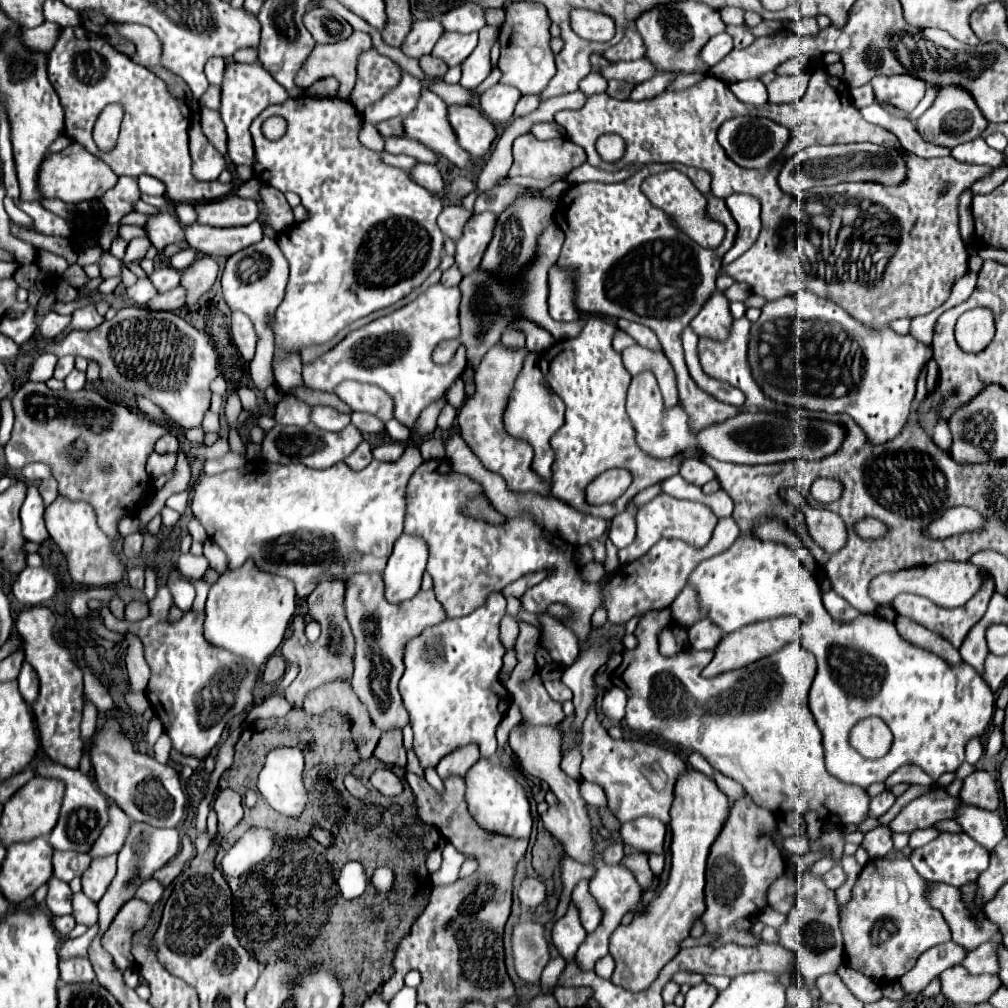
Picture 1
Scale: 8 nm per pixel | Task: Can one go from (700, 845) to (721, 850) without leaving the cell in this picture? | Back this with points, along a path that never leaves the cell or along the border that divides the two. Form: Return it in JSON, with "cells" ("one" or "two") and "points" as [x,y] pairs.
{"cells":"two","points":[[699,921],[704,912],[706,912],[705,875],[708,856],[712,844],[719,838],[720,832],[724,829],[724,824],[728,821],[732,804]]}

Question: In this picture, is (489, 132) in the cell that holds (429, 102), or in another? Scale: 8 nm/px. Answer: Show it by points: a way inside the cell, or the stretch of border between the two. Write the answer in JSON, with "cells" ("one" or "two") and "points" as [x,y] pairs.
{"cells":"two","points":[[448,106],[447,119],[449,125],[453,128],[453,133],[456,135],[457,145],[460,145],[461,149],[464,149],[465,151]]}

